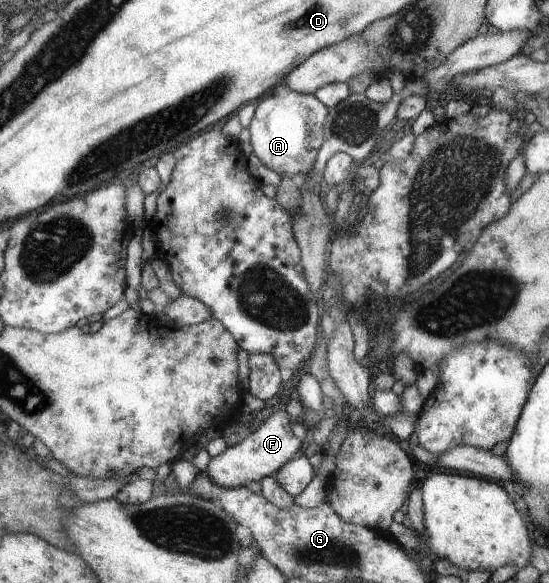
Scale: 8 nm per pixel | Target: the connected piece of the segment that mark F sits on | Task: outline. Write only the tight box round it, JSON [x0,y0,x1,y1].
[204,376,302,488]

